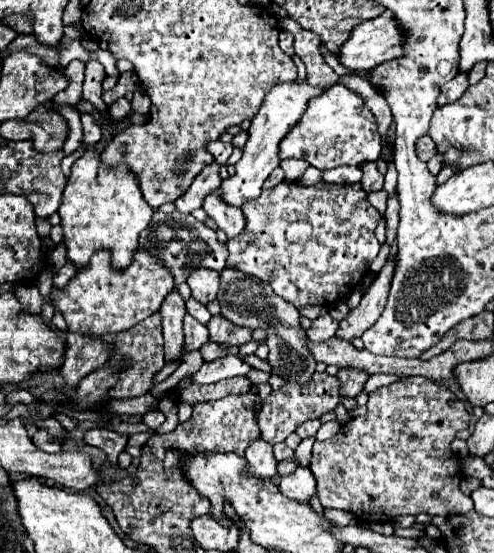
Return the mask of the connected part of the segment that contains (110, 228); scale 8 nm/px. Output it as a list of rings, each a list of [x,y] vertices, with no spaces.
[[[81,115],[81,121],[87,153],[73,163],[61,205],[57,209],[63,227],[63,243],[67,245],[67,261],[73,263],[77,271],[81,271],[89,265],[97,251],[107,249],[111,253],[111,267],[125,271],[125,267],[133,263],[139,233],[149,225],[153,209],[143,199],[137,179],[127,167],[101,165],[95,151],[95,143],[101,139],[101,127],[97,127],[89,115]]]

